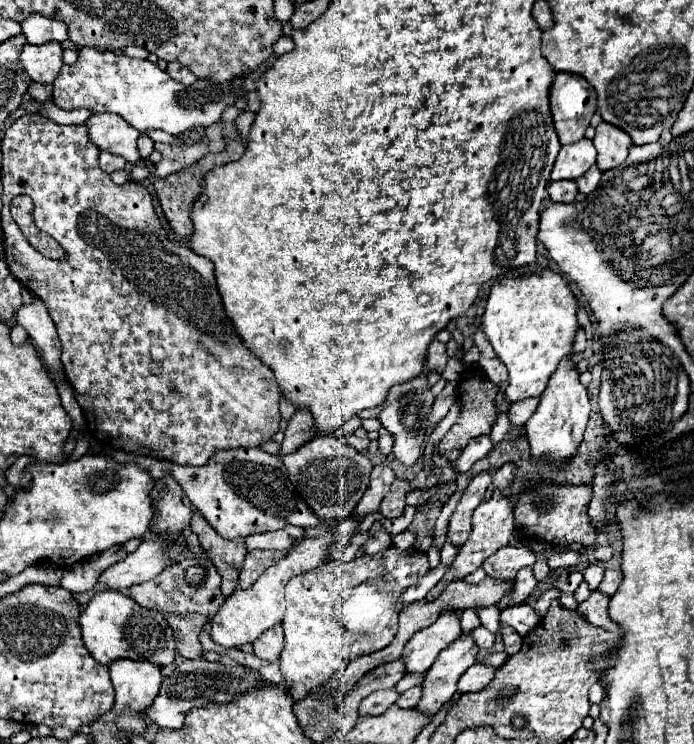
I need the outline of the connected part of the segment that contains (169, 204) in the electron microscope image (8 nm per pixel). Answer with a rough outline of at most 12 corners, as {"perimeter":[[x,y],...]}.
{"perimeter":[[240,140],[154,180],[170,228],[192,234],[190,208],[204,174],[244,154]]}

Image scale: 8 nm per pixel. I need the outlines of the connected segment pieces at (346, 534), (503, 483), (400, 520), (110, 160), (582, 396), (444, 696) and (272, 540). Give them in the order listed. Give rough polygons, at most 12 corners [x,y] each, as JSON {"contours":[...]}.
{"contours":[[[352,516],[340,522],[336,542],[348,544],[358,532],[358,522]],[[506,463],[492,476],[485,492],[490,499],[498,489],[504,496],[511,496],[515,465]],[[406,505],[402,516],[385,519],[383,528],[392,536],[406,530],[416,508]],[[100,152],[100,168],[108,174],[122,170],[126,160]],[[568,354],[526,422],[532,456],[574,456],[590,416]],[[468,634],[444,648],[414,710],[434,718],[476,662]],[[284,530],[244,538],[248,552],[276,548],[286,552],[292,538]]]}

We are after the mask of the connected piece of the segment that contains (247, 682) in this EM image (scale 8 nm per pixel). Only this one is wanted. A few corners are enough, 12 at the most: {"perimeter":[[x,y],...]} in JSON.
{"perimeter":[[184,660],[142,714],[180,728],[192,708],[228,702],[264,678],[246,666]]}

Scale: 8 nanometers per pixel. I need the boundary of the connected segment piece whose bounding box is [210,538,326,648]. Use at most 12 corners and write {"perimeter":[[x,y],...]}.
{"perimeter":[[306,538],[250,588],[234,590],[210,620],[232,648],[280,624],[286,582],[326,562]]}

